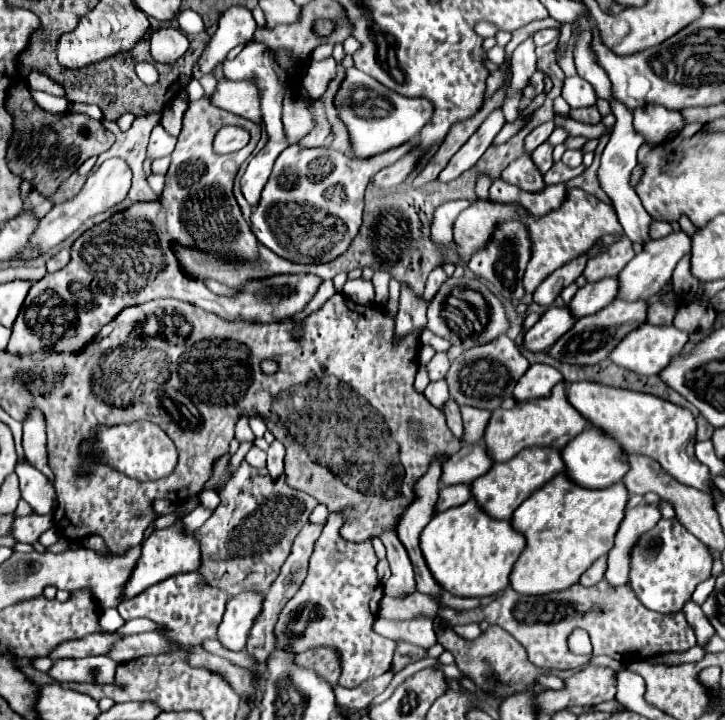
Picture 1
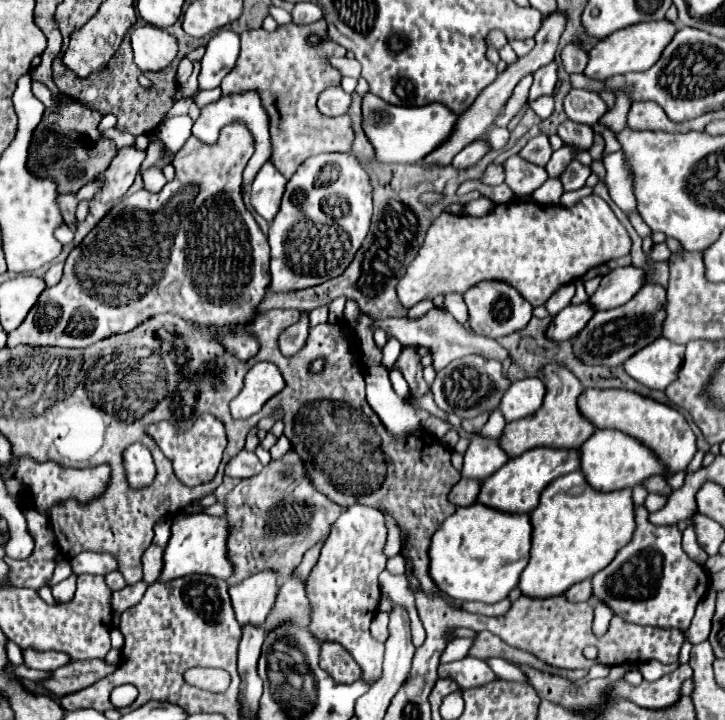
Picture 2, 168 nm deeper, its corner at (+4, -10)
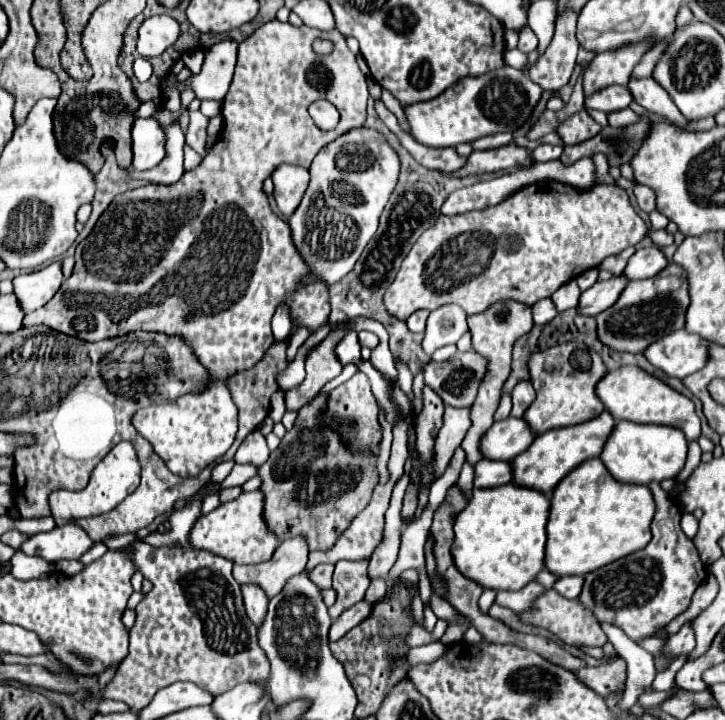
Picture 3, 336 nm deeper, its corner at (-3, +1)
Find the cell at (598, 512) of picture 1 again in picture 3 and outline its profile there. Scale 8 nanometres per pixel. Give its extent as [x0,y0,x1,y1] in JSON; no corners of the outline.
[545,459,655,577]

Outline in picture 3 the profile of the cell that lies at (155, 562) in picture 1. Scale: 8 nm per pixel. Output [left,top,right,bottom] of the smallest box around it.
[189,491,279,565]

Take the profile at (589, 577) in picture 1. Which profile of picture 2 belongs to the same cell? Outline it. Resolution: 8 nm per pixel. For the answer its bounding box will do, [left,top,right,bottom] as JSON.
[564,580,592,602]

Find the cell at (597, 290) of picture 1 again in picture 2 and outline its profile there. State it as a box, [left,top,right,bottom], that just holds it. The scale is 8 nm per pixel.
[590,266,646,310]

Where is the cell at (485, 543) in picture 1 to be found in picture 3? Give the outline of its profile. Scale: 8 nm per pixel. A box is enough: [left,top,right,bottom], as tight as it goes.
[451,483,549,591]

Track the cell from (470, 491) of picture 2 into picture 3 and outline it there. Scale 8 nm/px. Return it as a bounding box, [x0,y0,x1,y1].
[473,459,511,487]

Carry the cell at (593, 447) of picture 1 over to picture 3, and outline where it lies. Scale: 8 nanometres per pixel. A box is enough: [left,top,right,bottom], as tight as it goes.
[601,421,687,483]

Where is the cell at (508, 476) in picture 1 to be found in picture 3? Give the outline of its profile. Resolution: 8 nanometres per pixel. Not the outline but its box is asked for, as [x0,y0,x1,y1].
[511,411,615,497]

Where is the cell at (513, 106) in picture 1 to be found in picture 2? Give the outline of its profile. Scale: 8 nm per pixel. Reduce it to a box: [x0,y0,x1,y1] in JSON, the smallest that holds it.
[484,128,510,150]

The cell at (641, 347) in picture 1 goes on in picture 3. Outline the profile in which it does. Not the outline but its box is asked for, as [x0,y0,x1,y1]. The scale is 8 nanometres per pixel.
[643,329,709,379]

